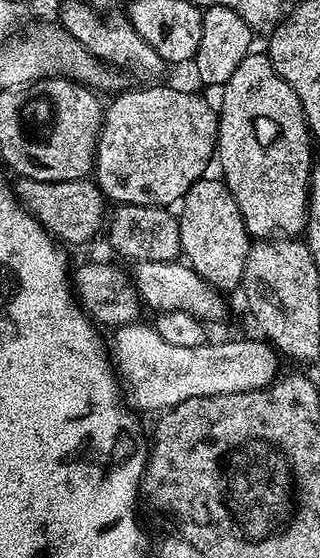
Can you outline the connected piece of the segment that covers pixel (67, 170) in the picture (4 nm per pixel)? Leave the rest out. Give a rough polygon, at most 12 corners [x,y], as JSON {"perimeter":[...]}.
{"perimeter":[[50,79],[56,152],[54,181],[85,179],[105,109],[91,87]]}

